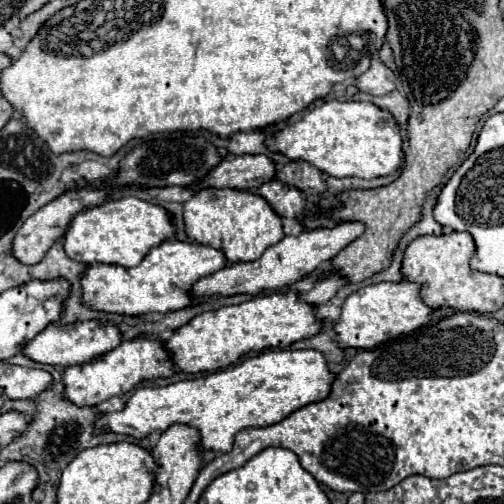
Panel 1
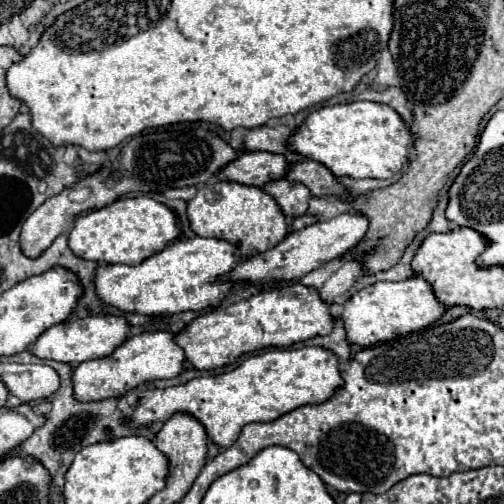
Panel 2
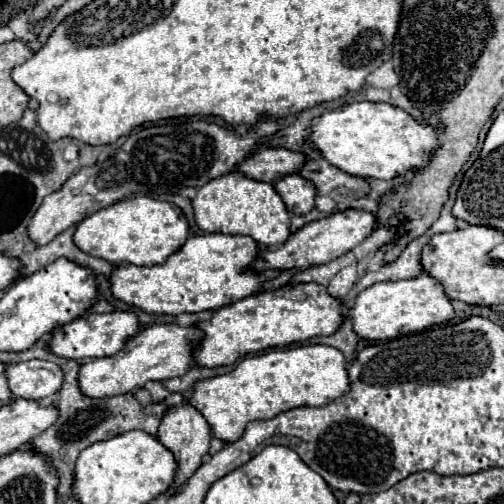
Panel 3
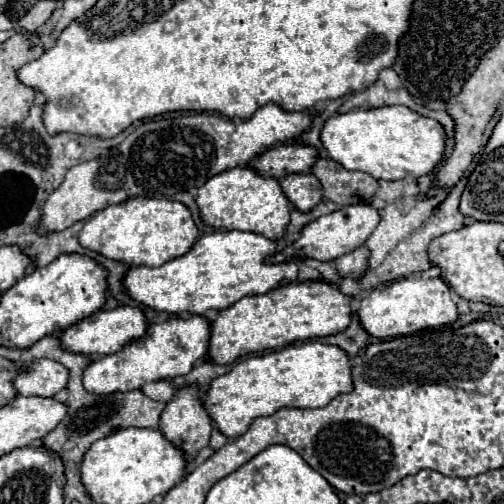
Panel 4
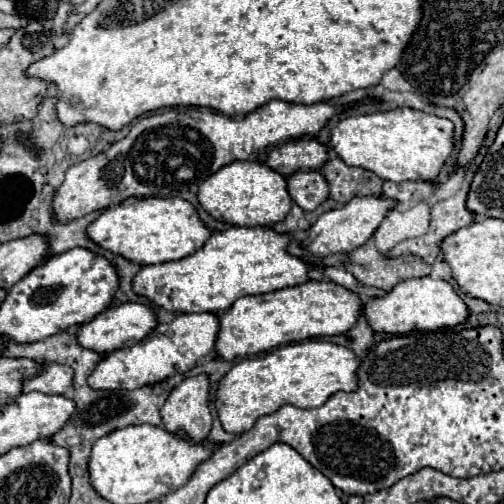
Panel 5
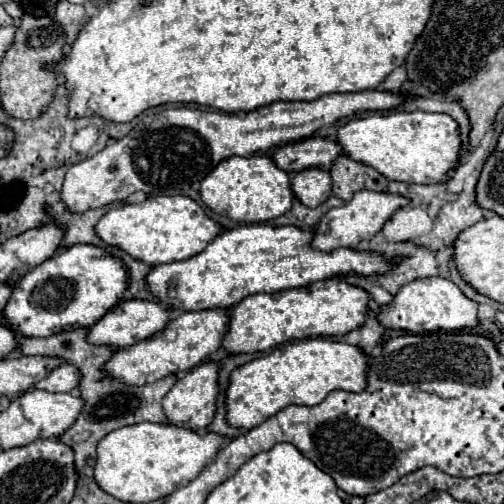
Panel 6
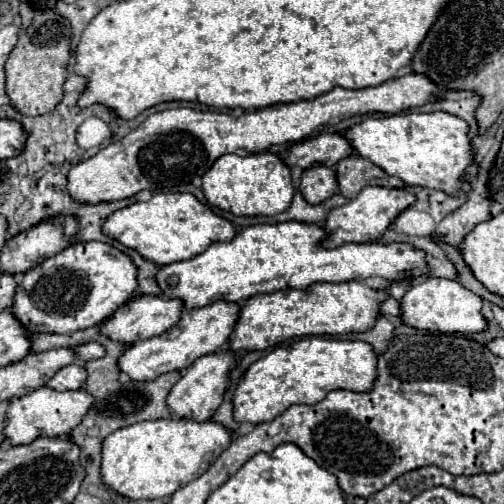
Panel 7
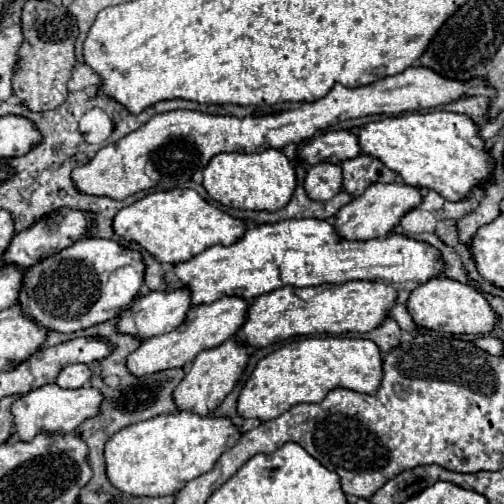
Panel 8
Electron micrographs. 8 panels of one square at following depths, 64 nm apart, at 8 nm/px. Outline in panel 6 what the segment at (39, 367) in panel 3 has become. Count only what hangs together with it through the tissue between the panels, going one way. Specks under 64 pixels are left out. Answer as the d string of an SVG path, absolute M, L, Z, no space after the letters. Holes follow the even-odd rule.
M64 364L56 370L52 370L44 380L36 384L36 388L46 392L72 392L80 384L80 370L72 364Z

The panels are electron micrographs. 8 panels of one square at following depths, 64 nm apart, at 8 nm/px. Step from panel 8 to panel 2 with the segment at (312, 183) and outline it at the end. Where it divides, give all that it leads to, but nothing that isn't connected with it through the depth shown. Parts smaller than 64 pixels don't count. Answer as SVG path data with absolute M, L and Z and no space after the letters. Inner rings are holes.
M280 178L280 180L268 182L264 186L264 190L278 200L278 204L280 204L280 208L282 208L282 212L286 216L302 216L302 214L306 214L312 192L304 184Z

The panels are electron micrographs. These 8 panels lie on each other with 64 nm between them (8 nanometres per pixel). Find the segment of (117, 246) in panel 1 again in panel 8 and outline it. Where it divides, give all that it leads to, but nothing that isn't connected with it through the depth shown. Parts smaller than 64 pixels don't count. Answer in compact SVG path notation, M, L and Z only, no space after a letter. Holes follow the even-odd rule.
M174 188L164 192L150 192L142 200L122 208L116 214L114 230L124 240L138 242L152 256L156 256L158 262L176 266L198 256L214 244L230 246L238 242L246 232L246 222L212 206L192 188Z

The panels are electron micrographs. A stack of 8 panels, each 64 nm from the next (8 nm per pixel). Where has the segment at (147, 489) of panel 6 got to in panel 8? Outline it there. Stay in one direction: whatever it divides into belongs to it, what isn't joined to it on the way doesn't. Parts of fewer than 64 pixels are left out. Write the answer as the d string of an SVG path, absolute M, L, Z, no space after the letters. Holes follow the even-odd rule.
M180 410L176 414L160 414L150 420L130 424L128 428L122 428L106 442L106 472L108 480L122 492L134 494L134 496L168 496L176 494L184 488L186 482L198 478L204 472L210 472L216 464L216 460L232 448L242 438L242 432L238 426L232 424L228 416L198 416L194 412Z

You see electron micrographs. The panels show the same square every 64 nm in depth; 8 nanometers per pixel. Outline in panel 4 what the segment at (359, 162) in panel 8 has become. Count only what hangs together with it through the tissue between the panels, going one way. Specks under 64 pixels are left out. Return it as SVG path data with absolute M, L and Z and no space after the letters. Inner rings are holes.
M320 158L310 172L322 182L326 198L340 206L366 202L378 190L378 180L374 176L358 170L346 170L332 158Z

